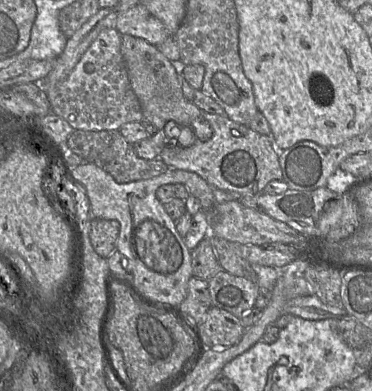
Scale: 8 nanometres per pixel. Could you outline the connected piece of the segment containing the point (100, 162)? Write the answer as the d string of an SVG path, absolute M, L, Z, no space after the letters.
M74 129L64 148L70 149L80 156L84 162L93 163L100 167L120 184L151 179L168 170L166 164L159 157L152 160L138 157L132 144L123 137L119 130L88 131Z

